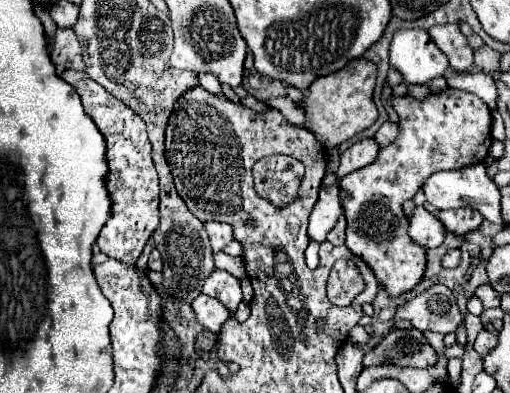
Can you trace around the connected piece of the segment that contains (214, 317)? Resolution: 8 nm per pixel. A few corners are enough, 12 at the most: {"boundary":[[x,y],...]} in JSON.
{"boundary":[[207,294],[193,300],[197,320],[219,332],[231,312]]}

